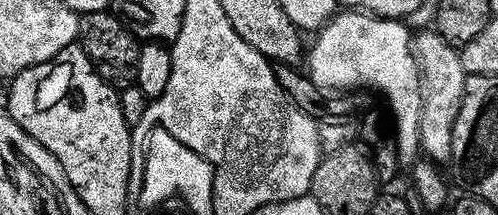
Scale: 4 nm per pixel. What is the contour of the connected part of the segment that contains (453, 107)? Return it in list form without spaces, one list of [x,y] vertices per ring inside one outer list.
[[[427,28],[424,34],[416,33],[413,38],[415,60],[423,80],[423,111],[419,128],[419,145],[422,153],[436,164],[451,161],[451,141],[457,112],[463,103],[463,89],[469,75],[461,68],[459,50],[450,46],[434,29]]]

